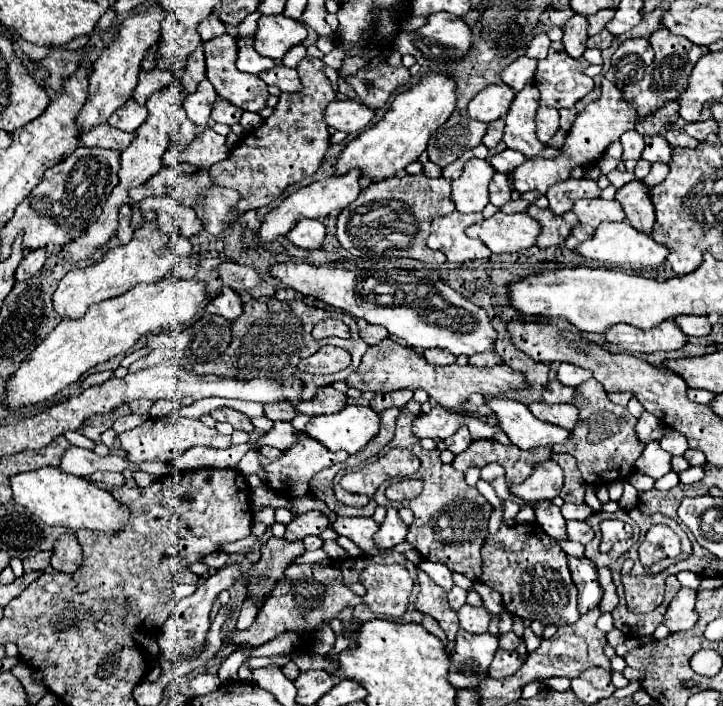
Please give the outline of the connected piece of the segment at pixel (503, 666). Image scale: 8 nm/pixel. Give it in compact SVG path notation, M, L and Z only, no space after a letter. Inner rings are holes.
M498 649L494 659L492 659L492 663L490 663L488 677L492 677L492 679L504 679L508 675L514 675L520 667L522 667L522 661L518 659L516 653Z

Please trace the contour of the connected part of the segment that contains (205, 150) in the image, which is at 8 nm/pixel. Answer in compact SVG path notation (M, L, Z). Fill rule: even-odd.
M204 131L198 135L184 151L172 151L172 147L164 153L164 163L192 163L196 167L210 167L230 155L226 147L226 137L218 135L216 131Z

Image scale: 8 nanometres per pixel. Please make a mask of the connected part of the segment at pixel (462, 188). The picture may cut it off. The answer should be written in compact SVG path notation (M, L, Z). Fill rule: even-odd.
M472 157L464 165L464 173L452 181L452 201L460 213L482 211L488 205L488 183L494 173L486 159Z

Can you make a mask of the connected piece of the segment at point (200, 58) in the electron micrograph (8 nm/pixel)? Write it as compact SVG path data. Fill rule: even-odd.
M196 49L184 67L184 77L182 77L182 85L188 93L196 91L196 85L206 77L206 63L204 63L204 53L202 49Z

